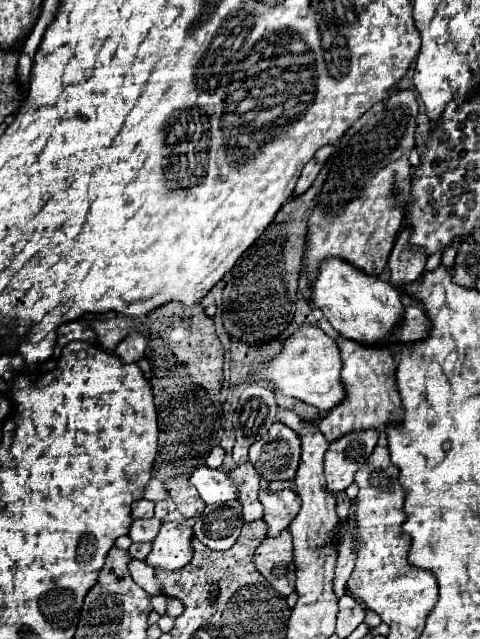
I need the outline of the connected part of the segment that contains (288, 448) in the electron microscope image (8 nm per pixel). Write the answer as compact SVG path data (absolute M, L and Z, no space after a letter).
M274 423L270 431L250 447L250 463L266 481L292 481L300 461L300 437L286 425Z

